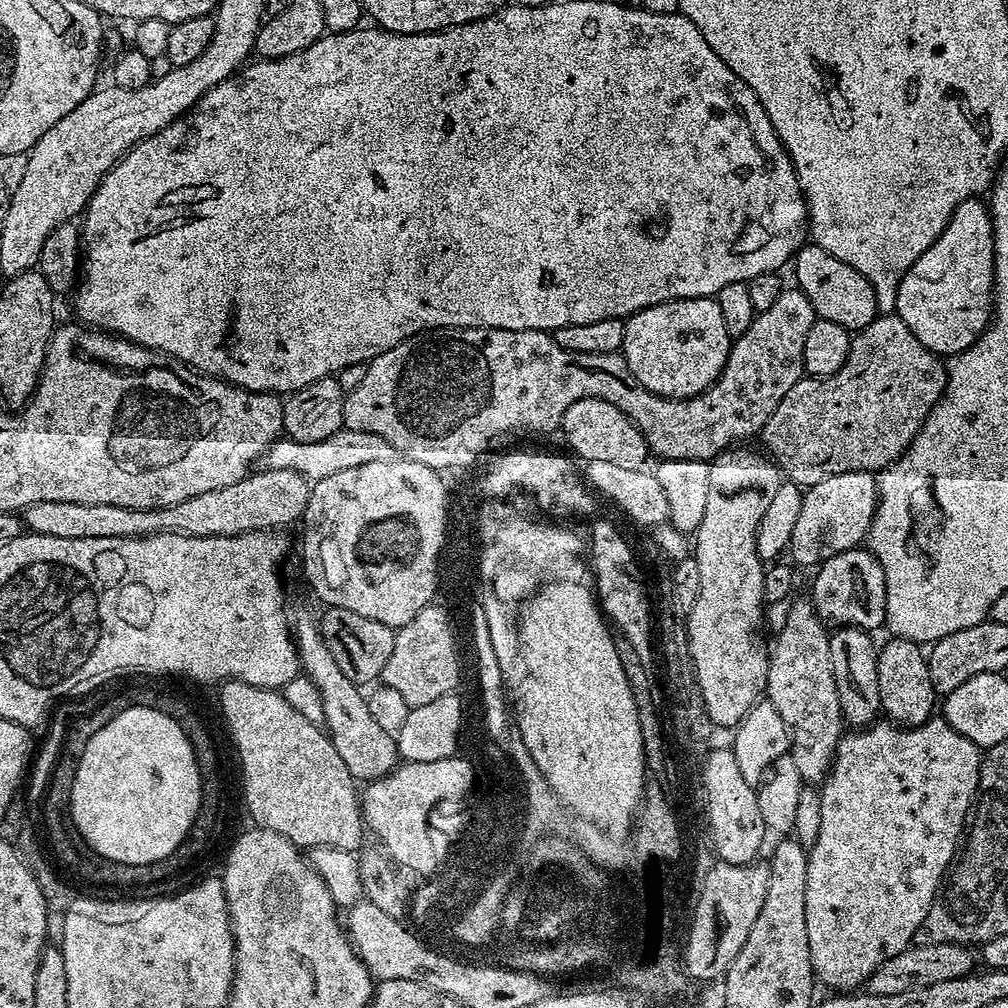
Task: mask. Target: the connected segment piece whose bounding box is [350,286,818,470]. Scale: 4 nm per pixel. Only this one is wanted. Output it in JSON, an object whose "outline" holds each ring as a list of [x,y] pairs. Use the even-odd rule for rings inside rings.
{"outline":[[[795,286],[785,287],[782,294],[778,294],[778,302],[770,306],[770,310],[757,312],[752,319],[750,330],[743,332],[741,336],[735,337],[732,342],[732,349],[728,355],[726,366],[722,370],[720,379],[716,380],[704,392],[699,392],[688,400],[668,400],[665,396],[656,396],[641,388],[636,383],[634,374],[628,369],[628,363],[624,361],[620,352],[610,354],[578,354],[577,352],[567,352],[562,346],[558,346],[555,335],[540,332],[537,328],[527,328],[526,330],[502,330],[501,328],[433,328],[427,332],[421,332],[418,336],[411,336],[408,340],[403,340],[398,346],[386,350],[386,354],[375,356],[368,364],[365,376],[358,386],[350,393],[350,426],[354,430],[366,430],[370,434],[378,434],[378,438],[386,438],[390,446],[396,448],[401,457],[422,462],[426,466],[437,470],[444,468],[468,468],[476,459],[487,457],[493,450],[499,449],[500,443],[504,439],[514,437],[518,431],[533,431],[538,438],[543,437],[546,432],[552,432],[561,427],[564,423],[564,415],[574,402],[582,398],[598,398],[618,406],[626,418],[634,422],[636,429],[642,434],[642,438],[648,443],[649,453],[660,460],[707,460],[709,462],[716,459],[722,452],[727,452],[737,442],[744,442],[747,436],[763,433],[766,422],[774,410],[778,410],[778,402],[786,398],[790,391],[790,386],[794,386],[805,375],[804,359],[802,350],[806,347],[806,334],[810,334],[810,326],[814,326],[817,320],[814,306],[810,306],[810,298]]]}

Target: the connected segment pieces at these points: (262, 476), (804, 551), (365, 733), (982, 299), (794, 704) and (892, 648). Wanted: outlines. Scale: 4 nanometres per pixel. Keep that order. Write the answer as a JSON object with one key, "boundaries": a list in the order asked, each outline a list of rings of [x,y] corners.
{"boundaries":[[[[265,467],[264,472],[253,471],[243,476],[234,486],[222,486],[222,490],[206,490],[206,494],[194,494],[186,502],[178,502],[172,508],[134,510],[126,506],[102,506],[82,502],[34,502],[23,509],[22,524],[29,533],[50,538],[126,538],[127,536],[153,536],[155,532],[177,532],[187,536],[237,536],[247,532],[280,530],[283,524],[303,521],[306,502],[312,493],[312,484],[294,470],[274,470]]],[[[870,472],[834,474],[834,478],[822,478],[822,482],[807,489],[794,534],[788,543],[787,555],[791,563],[812,570],[834,558],[834,554],[861,547],[872,525],[877,499],[878,480]]],[[[300,620],[297,624],[295,621],[294,639],[296,650],[300,654],[303,675],[320,691],[323,723],[326,725],[328,737],[334,742],[334,750],[338,750],[342,762],[346,762],[346,770],[350,770],[357,782],[371,782],[390,774],[396,765],[401,763],[396,736],[382,730],[382,726],[374,722],[374,714],[370,714],[365,693],[353,680],[346,678],[346,674],[342,674],[338,662],[334,662],[334,654],[326,650],[326,642],[319,627],[313,621],[312,624],[308,620]]],[[[973,198],[962,202],[954,210],[950,222],[938,234],[938,238],[906,270],[906,274],[900,280],[898,286],[898,302],[896,303],[895,315],[910,326],[910,334],[922,342],[937,356],[951,358],[960,352],[965,352],[988,328],[988,322],[992,319],[994,307],[994,236],[992,235],[992,217],[987,203],[983,199]]],[[[811,599],[792,600],[786,626],[775,633],[768,653],[766,699],[786,722],[790,755],[798,766],[800,779],[808,786],[820,786],[832,768],[836,747],[845,731],[844,716],[838,706],[838,686],[834,686],[834,662],[830,662],[829,629],[812,608]]],[[[888,638],[885,644],[879,645],[876,661],[878,662],[878,698],[880,699],[880,711],[891,723],[905,728],[917,728],[933,719],[938,708],[938,693],[934,690],[934,682],[930,682],[930,670],[925,649],[912,640],[898,640]]]]}

